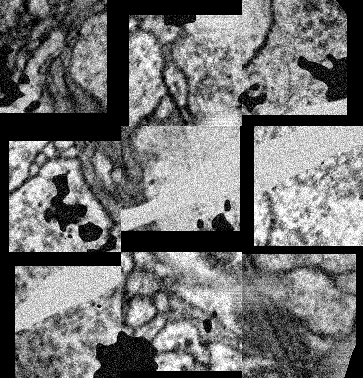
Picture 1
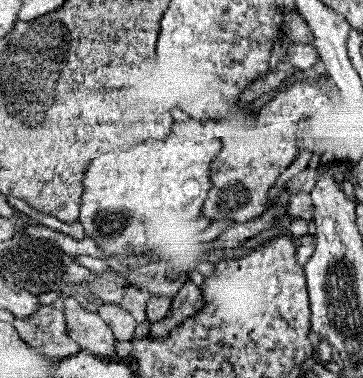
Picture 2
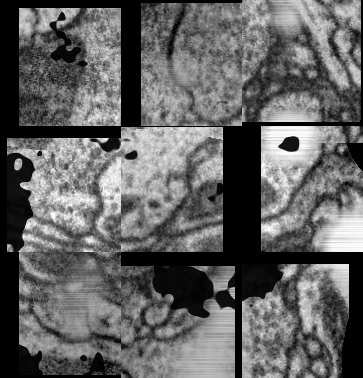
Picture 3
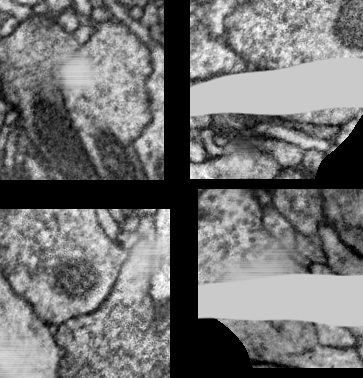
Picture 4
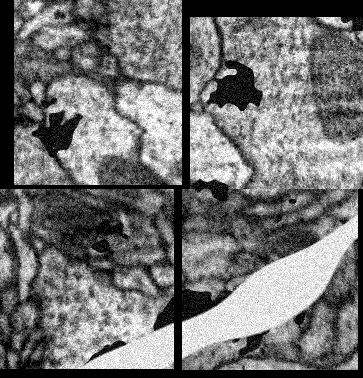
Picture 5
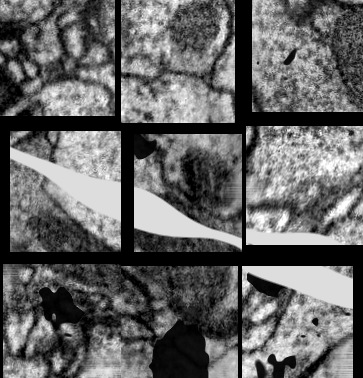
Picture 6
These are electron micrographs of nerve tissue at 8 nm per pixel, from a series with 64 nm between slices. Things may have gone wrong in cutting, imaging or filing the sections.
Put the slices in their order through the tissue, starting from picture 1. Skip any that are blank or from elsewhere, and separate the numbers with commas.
1, 2, 3, 5, 4, 6

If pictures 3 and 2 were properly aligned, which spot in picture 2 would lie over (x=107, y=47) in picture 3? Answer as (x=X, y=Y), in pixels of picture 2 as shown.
(x=93, y=36)

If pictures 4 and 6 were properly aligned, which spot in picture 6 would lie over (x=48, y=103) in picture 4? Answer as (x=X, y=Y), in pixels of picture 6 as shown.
(x=59, y=228)

